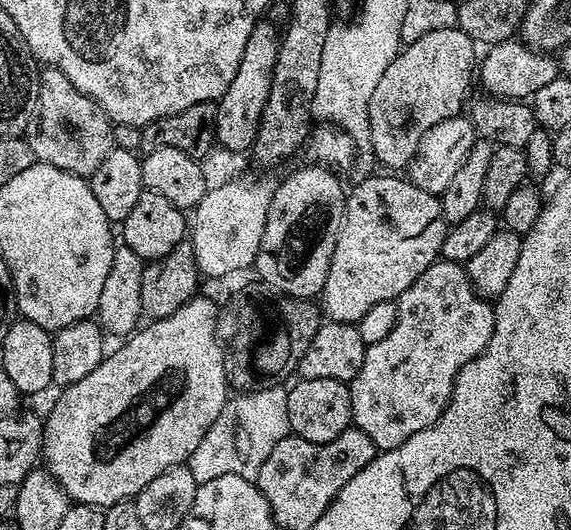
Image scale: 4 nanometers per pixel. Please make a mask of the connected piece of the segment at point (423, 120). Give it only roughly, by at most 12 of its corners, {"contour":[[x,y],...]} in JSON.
{"contour":[[418,37],[368,102],[372,157],[407,168],[465,110],[472,38]]}

